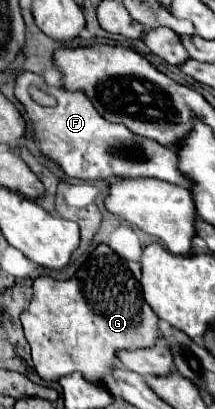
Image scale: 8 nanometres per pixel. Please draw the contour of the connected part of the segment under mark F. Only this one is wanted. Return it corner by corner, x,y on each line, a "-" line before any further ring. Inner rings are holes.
22,72
16,78
16,98
26,106
26,112
34,124
36,140
40,150
58,162
58,166
72,178
82,180
112,180
112,178
158,178
184,188
192,188
192,178
184,176
178,168
178,152
164,148
162,144
136,136
124,124
114,124
104,120
94,104
82,92
68,92
50,88
42,76
32,72
-
30,88
40,88
56,98
56,106
40,106
32,100

